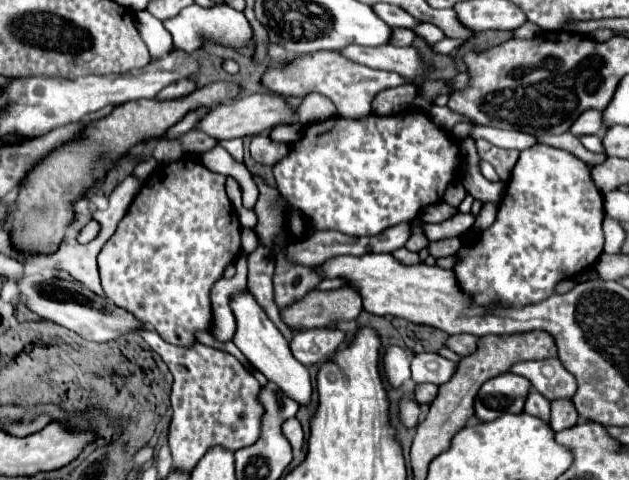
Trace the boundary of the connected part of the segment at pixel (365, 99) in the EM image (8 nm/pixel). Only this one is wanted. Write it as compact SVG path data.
M325 50L317 54L295 56L295 60L289 62L289 66L275 66L267 70L263 76L263 84L275 94L305 96L309 92L319 92L333 100L341 118L351 118L351 120L361 120L369 116L371 100L375 98L377 92L391 86L401 86L405 82L407 80L395 72L369 70L365 66L357 66L355 62L347 62L347 58L341 58L339 52L325 52Z

